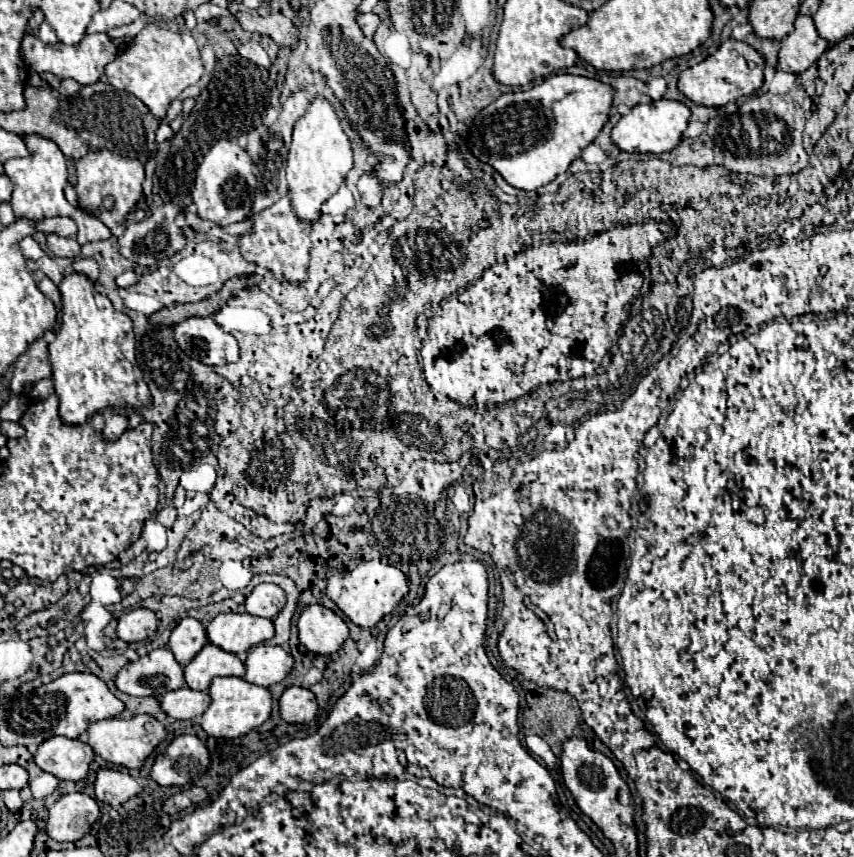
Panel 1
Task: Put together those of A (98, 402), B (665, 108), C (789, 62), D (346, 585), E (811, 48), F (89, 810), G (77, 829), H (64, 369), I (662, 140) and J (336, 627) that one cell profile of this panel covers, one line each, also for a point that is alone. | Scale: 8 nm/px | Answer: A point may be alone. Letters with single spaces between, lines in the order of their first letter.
A H
B I
C E
D
F G
J

